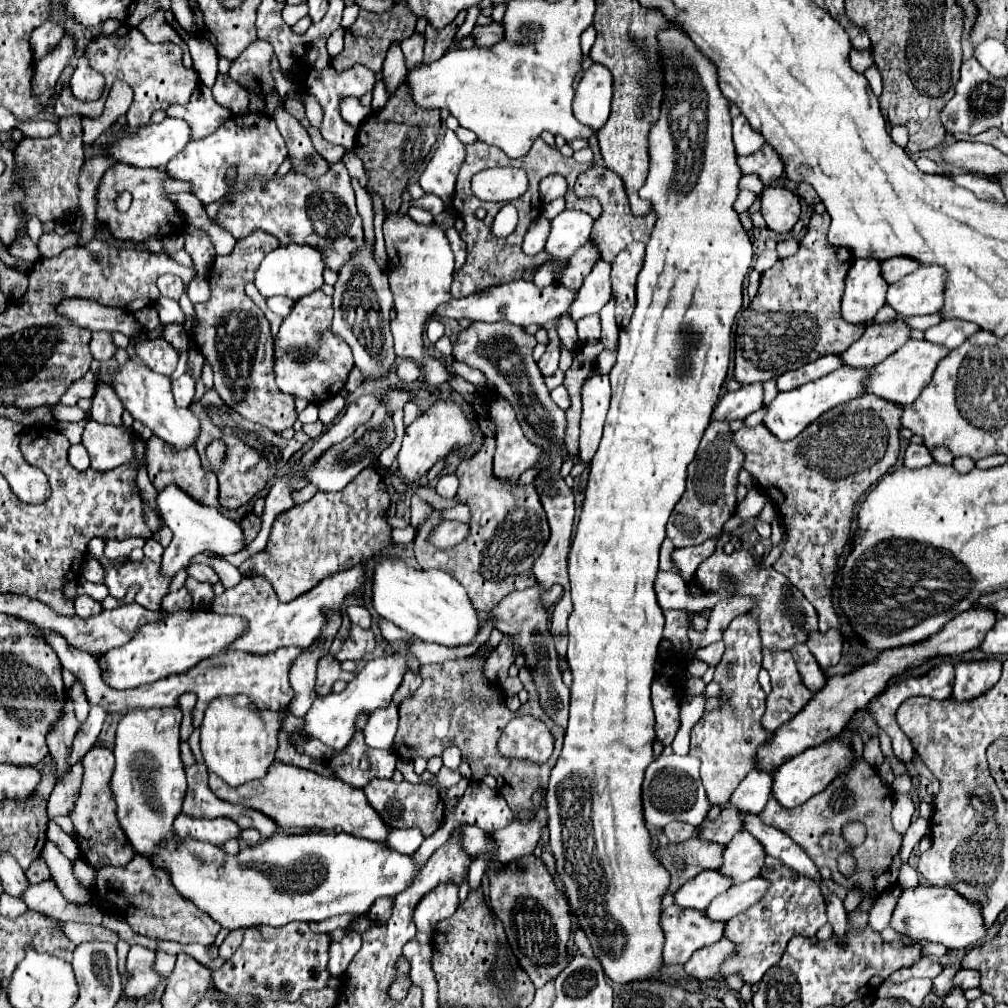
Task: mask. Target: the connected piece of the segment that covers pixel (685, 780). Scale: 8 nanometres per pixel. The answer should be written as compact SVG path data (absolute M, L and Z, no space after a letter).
M661 755L659 759L655 759L645 771L641 801L643 801L645 825L653 827L665 827L671 821L685 821L689 825L699 825L713 807L699 779L699 759L691 755L685 757Z

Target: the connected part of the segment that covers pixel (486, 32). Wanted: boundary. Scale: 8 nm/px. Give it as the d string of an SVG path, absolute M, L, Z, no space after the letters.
M491 23L487 27L475 27L471 37L475 39L475 47L491 47L503 39L501 23Z

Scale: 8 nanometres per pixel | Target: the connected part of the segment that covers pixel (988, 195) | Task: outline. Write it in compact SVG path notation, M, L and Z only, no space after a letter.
M959 173L959 175L953 175L953 181L963 187L963 189L969 189L973 191L979 199L991 199L991 201L997 201L997 203L1005 203L1005 195L999 187L999 183L995 181L989 181L987 177L983 175L977 175L977 173Z

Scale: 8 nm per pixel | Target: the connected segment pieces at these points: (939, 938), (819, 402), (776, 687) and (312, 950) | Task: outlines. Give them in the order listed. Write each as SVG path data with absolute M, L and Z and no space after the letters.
M917 885L909 889L901 889L897 897L891 923L899 935L903 935L909 945L917 945L921 941L941 943L947 949L965 949L973 943L985 939L987 927L983 925L981 909L977 903L969 903L957 891L949 887L935 887L935 885Z
M839 367L833 373L825 375L823 379L805 383L803 387L797 387L787 393L777 393L777 397L767 405L767 413L763 417L763 425L779 439L789 441L797 437L809 423L813 423L821 413L829 411L835 405L847 403L855 397L863 395L863 381L869 375L871 369L851 369L851 367Z
M763 651L763 667L771 675L773 691L767 695L763 713L763 729L775 731L781 723L791 720L813 695L799 679L799 671L789 651Z
M293 921L285 927L251 927L243 935L243 943L233 953L229 961L223 963L223 967L211 971L213 985L227 995L253 995L253 997L267 997L267 999L285 999L285 1001L297 1001L303 991L307 989L323 989L327 987L327 981L331 979L331 973L327 971L329 963L329 945L331 937L329 933L313 933L307 923Z

